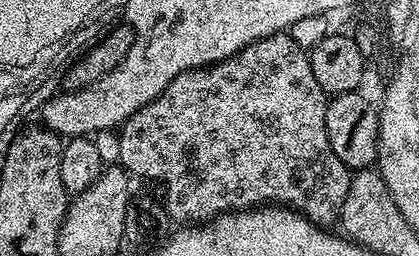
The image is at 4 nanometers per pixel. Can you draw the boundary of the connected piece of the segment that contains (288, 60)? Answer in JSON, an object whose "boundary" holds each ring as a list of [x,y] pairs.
{"boundary":[[[277,32],[275,36],[268,38],[260,38],[256,42],[252,42],[248,46],[244,46],[244,50],[240,50],[235,56],[229,56],[228,59],[222,60],[218,64],[207,64],[205,68],[193,68],[188,72],[182,72],[176,78],[172,78],[172,82],[168,82],[166,89],[158,95],[152,102],[148,102],[140,110],[136,110],[136,114],[132,114],[122,125],[118,136],[118,160],[117,163],[125,168],[131,177],[143,176],[146,180],[155,180],[156,183],[162,184],[162,188],[166,191],[164,205],[166,212],[171,221],[178,223],[178,226],[202,226],[206,221],[214,219],[215,216],[224,212],[244,212],[247,208],[260,208],[263,206],[281,206],[283,208],[292,208],[295,212],[299,212],[302,216],[309,218],[312,223],[319,226],[334,226],[339,223],[342,215],[342,207],[344,206],[344,198],[348,198],[348,186],[350,185],[351,169],[344,166],[344,162],[340,162],[340,158],[336,158],[336,154],[330,149],[328,142],[328,130],[326,129],[326,106],[328,103],[328,94],[320,86],[320,82],[316,82],[316,74],[312,74],[312,66],[310,65],[310,57],[307,49],[296,46],[296,42],[292,42],[292,38],[286,32]]]}

